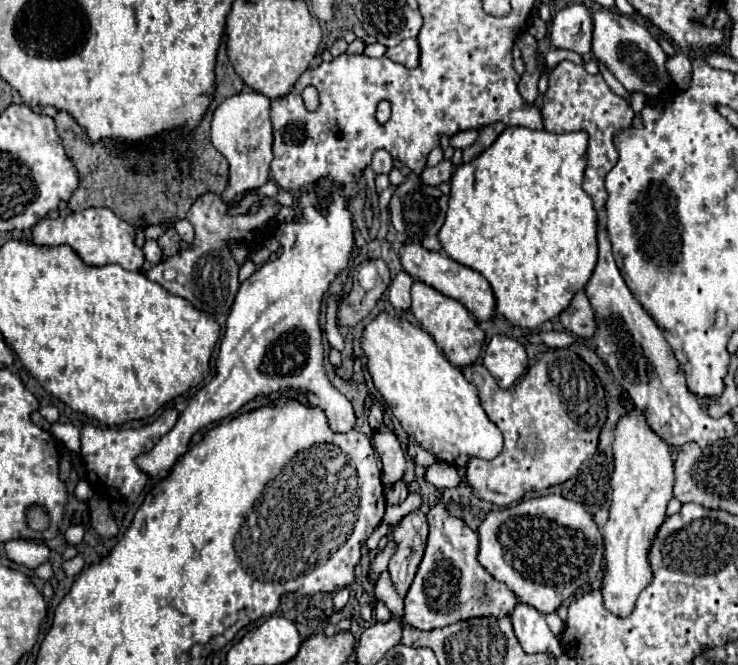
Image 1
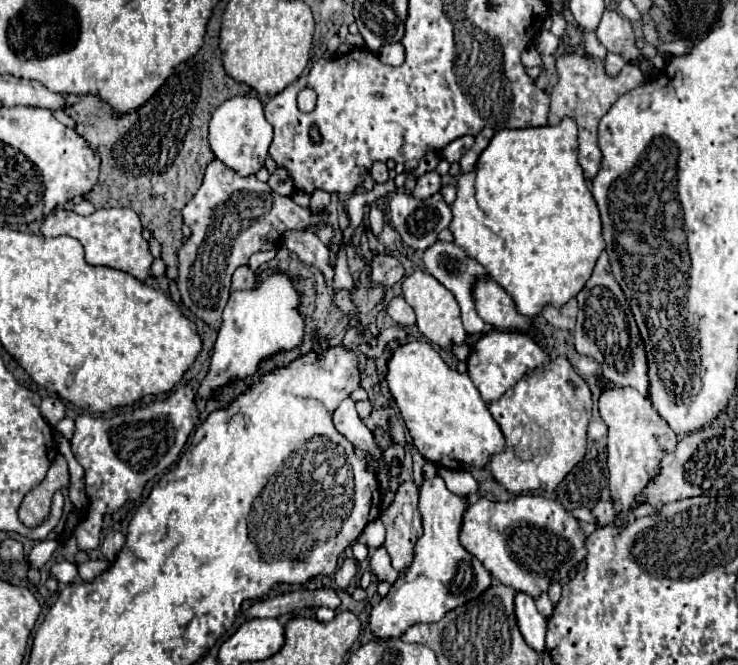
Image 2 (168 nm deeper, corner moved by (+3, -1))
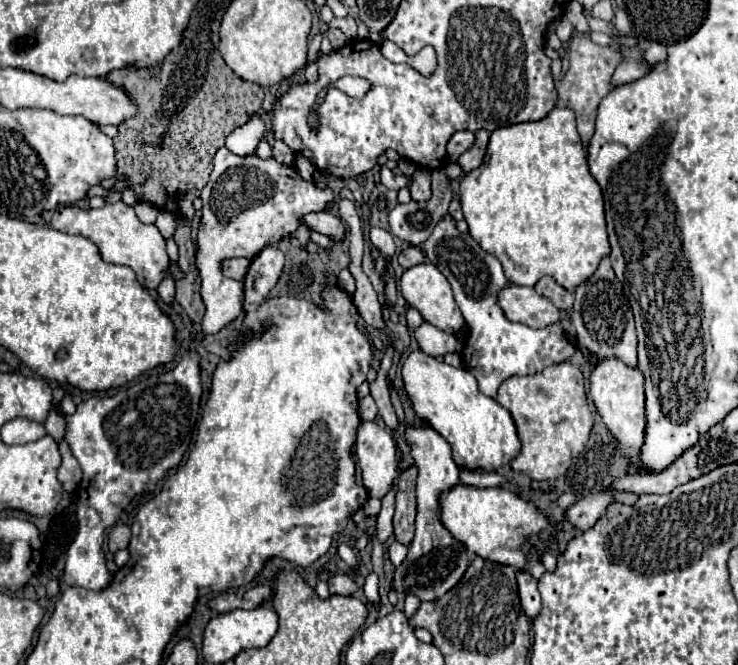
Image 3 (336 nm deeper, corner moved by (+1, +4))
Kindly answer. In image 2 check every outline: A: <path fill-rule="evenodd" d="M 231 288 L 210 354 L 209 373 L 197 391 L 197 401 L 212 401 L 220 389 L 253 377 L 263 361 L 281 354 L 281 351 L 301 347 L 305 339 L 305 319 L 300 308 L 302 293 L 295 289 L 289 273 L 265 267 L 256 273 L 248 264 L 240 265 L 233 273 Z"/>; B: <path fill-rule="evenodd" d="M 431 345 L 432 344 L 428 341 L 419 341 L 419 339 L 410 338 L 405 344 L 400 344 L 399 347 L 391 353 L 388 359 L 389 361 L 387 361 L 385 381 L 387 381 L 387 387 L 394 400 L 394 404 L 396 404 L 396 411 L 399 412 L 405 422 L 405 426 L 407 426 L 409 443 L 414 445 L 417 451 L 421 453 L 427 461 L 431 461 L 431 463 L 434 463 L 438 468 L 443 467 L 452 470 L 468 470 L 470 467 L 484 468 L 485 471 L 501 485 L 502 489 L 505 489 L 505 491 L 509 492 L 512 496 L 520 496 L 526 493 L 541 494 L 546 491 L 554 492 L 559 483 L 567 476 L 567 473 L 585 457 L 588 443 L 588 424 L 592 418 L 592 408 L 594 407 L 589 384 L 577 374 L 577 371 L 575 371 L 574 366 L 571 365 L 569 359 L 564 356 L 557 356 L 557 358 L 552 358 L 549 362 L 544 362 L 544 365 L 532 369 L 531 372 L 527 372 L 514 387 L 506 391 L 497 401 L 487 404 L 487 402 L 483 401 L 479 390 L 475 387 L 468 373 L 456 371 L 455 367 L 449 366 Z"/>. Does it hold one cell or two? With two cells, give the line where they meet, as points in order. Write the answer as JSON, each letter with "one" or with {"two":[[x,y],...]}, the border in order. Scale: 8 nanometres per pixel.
{"A":{"two":[[257,273],[252,287],[249,289],[232,290]]},"B":{"two":[[488,404],[488,412],[502,432],[505,445],[484,467]]}}

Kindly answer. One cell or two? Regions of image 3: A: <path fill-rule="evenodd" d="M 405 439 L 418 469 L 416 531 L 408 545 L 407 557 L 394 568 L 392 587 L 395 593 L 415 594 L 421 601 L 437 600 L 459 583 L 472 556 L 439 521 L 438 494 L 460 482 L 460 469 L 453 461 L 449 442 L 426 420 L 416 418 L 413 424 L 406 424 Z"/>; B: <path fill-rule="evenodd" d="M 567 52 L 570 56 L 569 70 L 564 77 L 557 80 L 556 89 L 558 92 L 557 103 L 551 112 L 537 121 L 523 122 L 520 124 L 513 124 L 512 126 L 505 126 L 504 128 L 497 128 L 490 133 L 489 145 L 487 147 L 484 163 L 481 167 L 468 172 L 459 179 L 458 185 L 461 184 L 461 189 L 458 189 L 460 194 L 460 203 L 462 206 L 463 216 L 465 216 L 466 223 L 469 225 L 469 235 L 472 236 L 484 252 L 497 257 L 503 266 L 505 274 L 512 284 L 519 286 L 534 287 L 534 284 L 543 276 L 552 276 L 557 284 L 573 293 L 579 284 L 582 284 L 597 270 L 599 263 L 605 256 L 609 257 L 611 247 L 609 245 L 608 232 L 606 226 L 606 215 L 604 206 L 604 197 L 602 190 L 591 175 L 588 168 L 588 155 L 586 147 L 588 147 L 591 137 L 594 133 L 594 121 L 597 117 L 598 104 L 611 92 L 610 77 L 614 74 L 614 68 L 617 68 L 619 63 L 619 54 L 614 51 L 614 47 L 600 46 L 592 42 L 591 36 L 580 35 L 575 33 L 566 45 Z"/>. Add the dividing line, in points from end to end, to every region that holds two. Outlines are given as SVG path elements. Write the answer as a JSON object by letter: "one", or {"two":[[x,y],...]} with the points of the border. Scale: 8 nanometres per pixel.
{"A":"one","B":{"two":[[556,105],[568,107],[574,113],[576,130],[585,147]]}}

